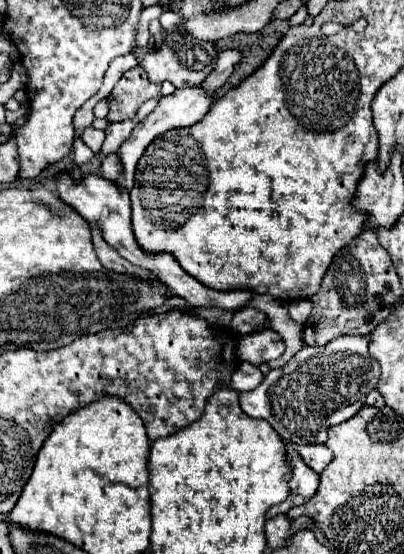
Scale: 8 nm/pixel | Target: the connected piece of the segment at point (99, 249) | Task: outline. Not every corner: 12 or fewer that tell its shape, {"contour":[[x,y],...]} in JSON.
{"contour":[[90,224],[100,262],[108,270],[154,278],[144,268],[130,264],[104,242],[100,230]]}

